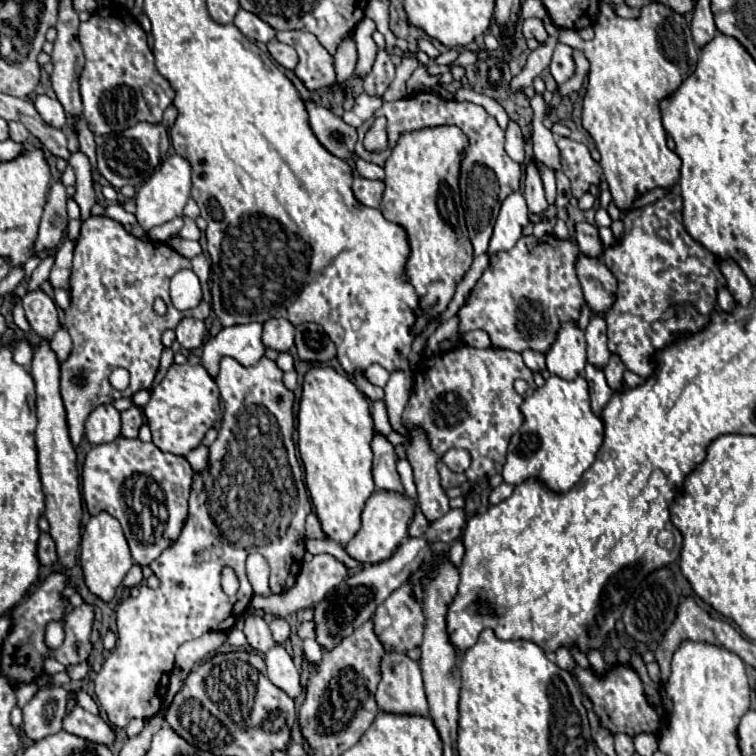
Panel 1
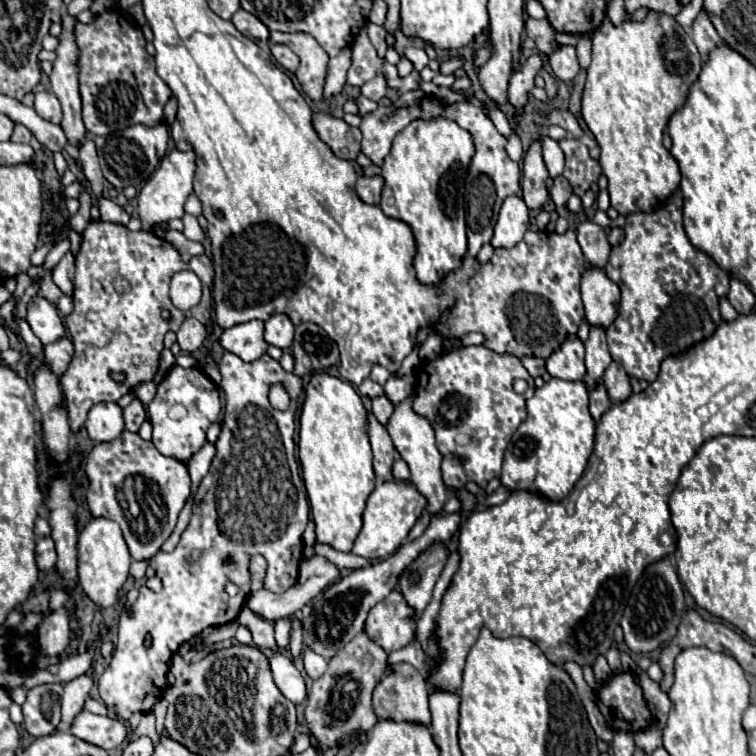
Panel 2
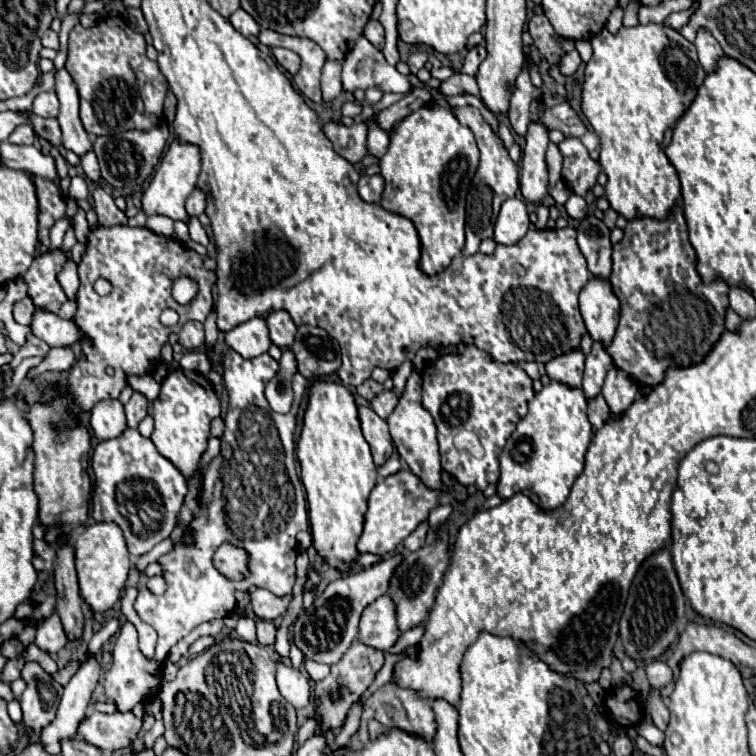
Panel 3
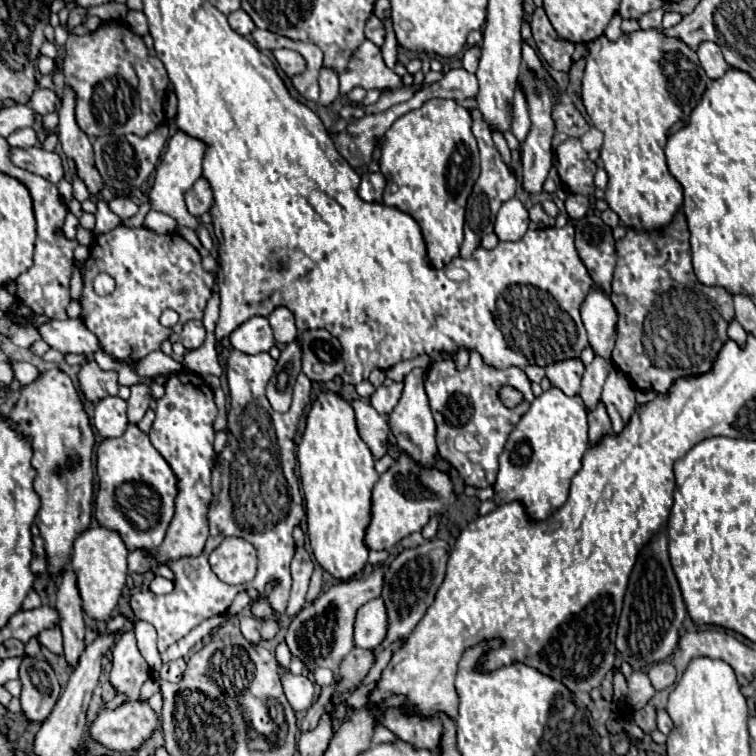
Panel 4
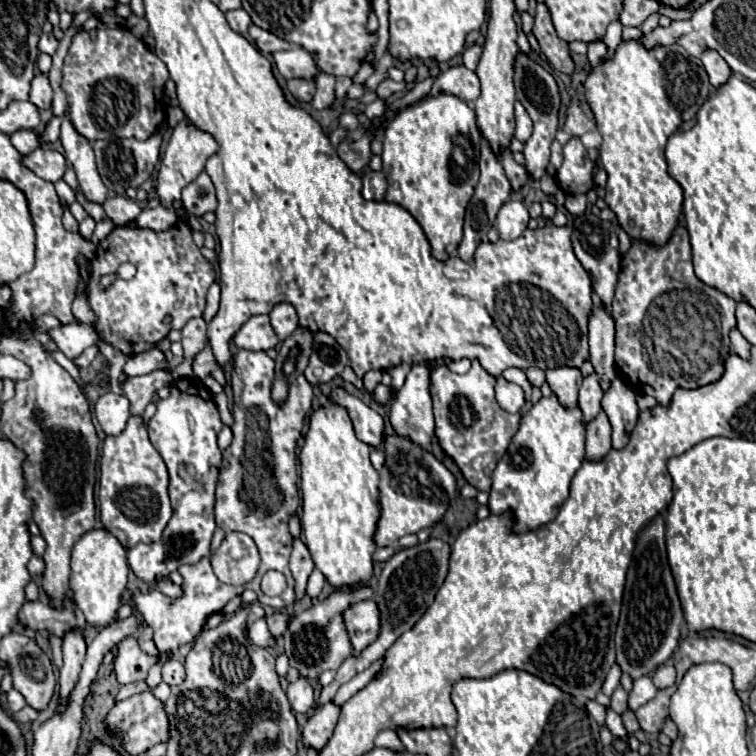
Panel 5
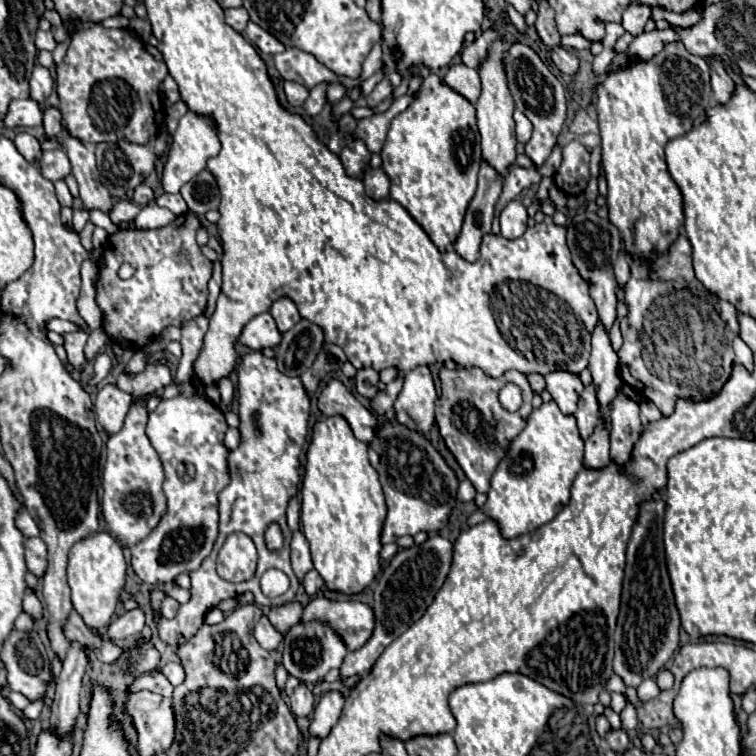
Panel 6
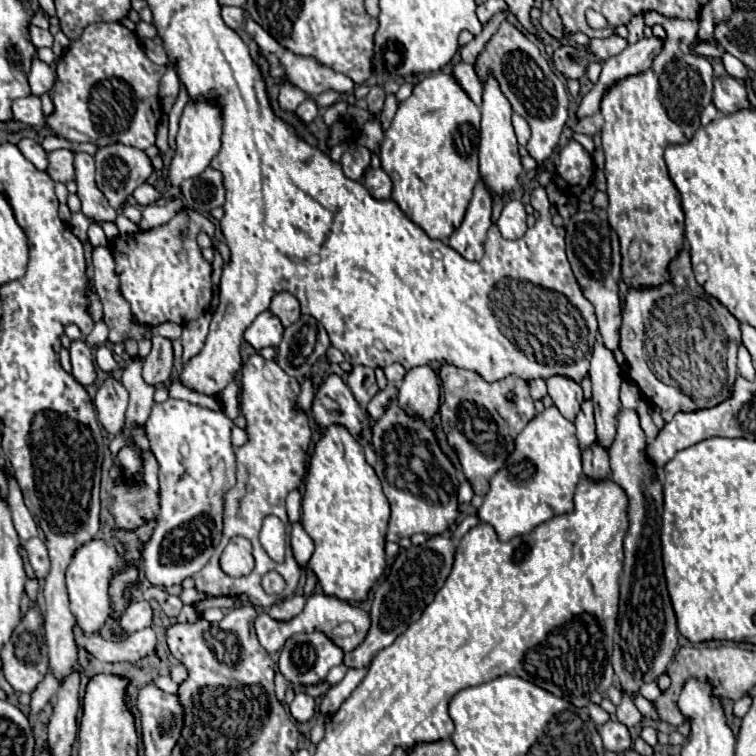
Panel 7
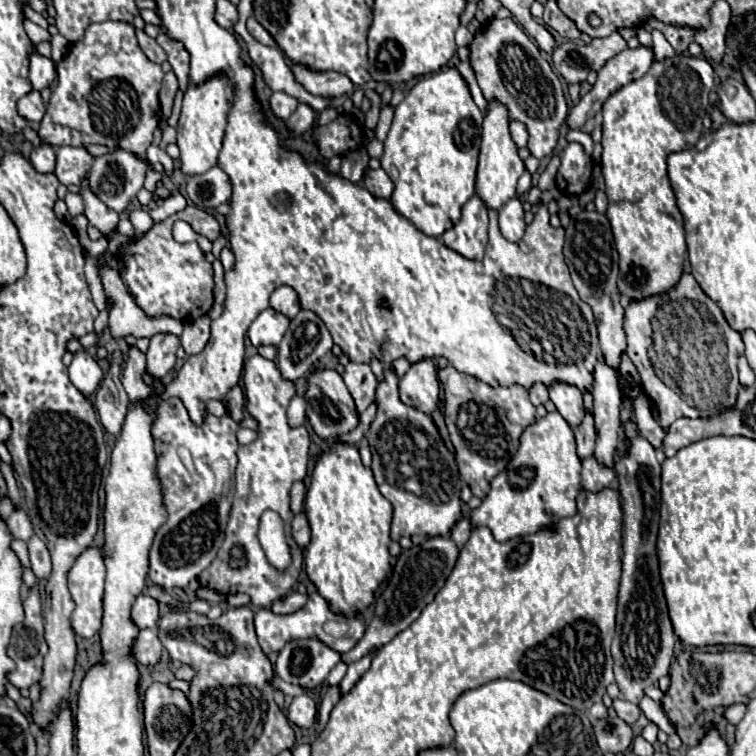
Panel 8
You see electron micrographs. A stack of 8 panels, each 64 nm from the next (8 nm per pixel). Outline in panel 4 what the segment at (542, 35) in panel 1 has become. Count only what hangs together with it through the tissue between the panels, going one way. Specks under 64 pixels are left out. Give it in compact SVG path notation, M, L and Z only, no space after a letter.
M536 8L530 24L532 24L534 40L536 40L536 44L538 44L538 52L546 58L546 62L548 62L554 70L570 72L575 44L558 38L558 34L556 34L556 30L552 28L548 16L544 14L544 8Z

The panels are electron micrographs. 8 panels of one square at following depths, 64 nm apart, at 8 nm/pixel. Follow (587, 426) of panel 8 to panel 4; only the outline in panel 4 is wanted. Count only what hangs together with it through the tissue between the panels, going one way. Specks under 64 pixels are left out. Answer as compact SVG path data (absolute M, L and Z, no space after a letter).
M596 356L594 362L586 368L586 372L582 376L582 390L580 390L580 398L586 406L586 410L594 410L596 404L600 402L602 386L604 386L604 380L610 370L612 370L612 364L600 356Z

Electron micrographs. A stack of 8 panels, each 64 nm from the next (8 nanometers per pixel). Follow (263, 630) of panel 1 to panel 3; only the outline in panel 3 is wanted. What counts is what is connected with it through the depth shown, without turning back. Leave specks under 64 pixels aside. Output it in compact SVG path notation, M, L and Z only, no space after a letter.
M256 618L256 628L258 628L258 642L260 644L274 644L274 638L276 638L276 626L274 622L268 622L268 620L260 620Z

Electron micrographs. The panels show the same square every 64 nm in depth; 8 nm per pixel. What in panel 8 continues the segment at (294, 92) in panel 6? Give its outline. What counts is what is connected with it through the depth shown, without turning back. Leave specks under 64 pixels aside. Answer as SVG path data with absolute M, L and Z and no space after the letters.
M274 92L270 96L270 110L274 112L276 118L286 120L296 110L296 106L298 106L298 100L288 96L288 94L284 94L284 92Z

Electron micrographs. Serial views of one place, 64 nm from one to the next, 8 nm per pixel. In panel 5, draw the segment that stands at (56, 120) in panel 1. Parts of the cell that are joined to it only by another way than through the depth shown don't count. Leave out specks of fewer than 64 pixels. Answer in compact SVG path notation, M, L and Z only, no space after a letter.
M38 72L32 80L32 90L30 90L30 102L36 104L40 110L48 108L52 104L52 86L46 74Z

